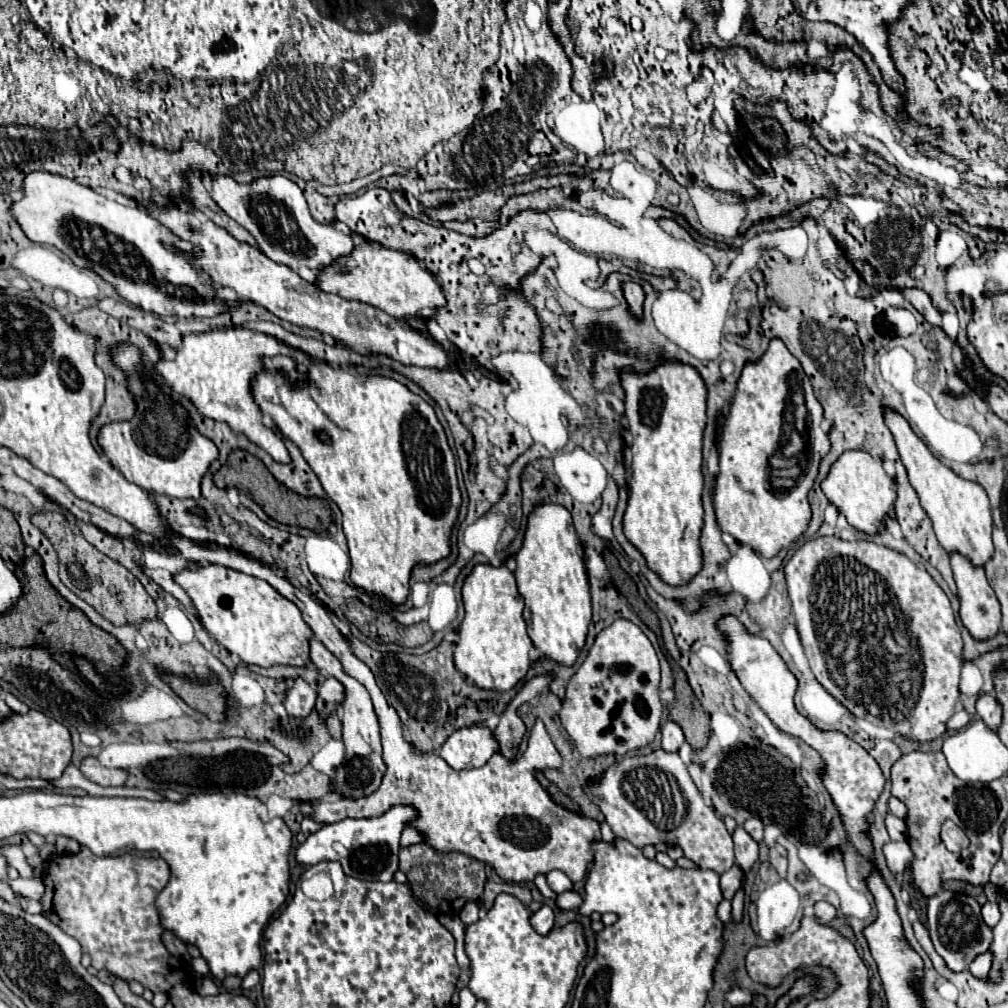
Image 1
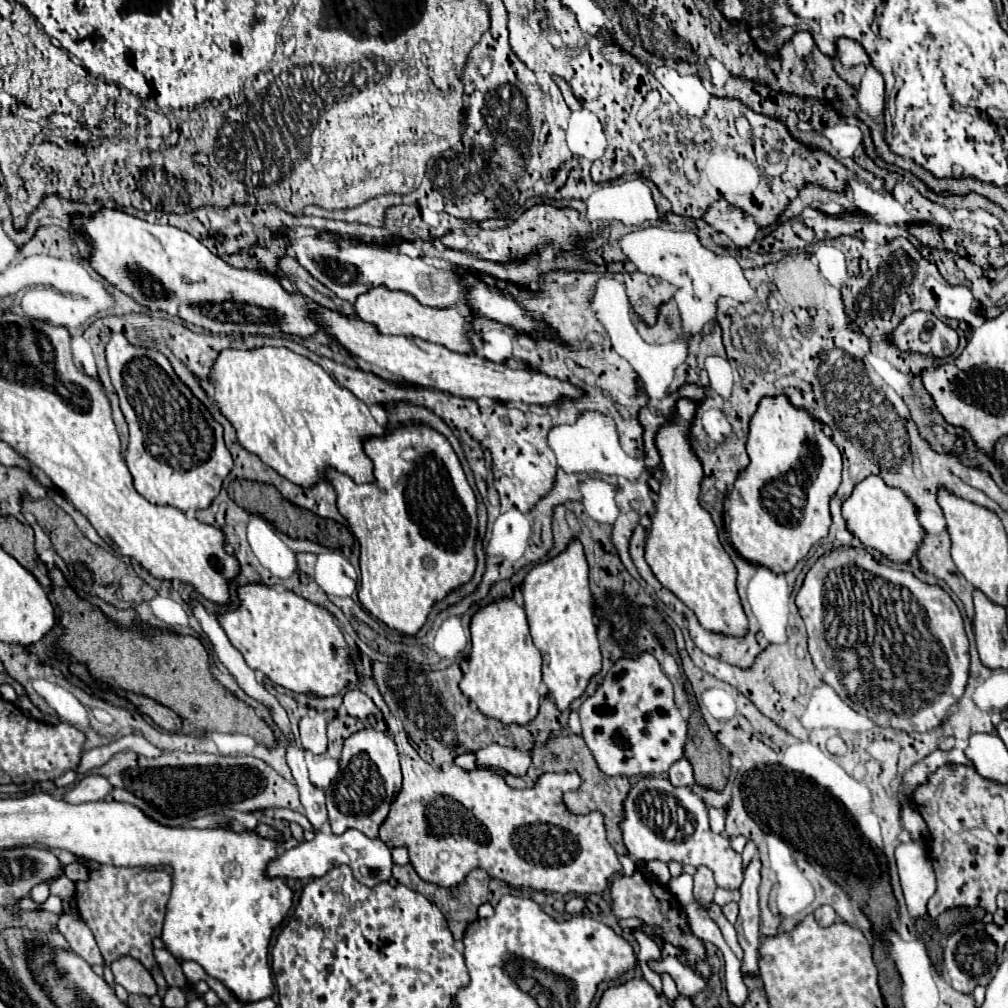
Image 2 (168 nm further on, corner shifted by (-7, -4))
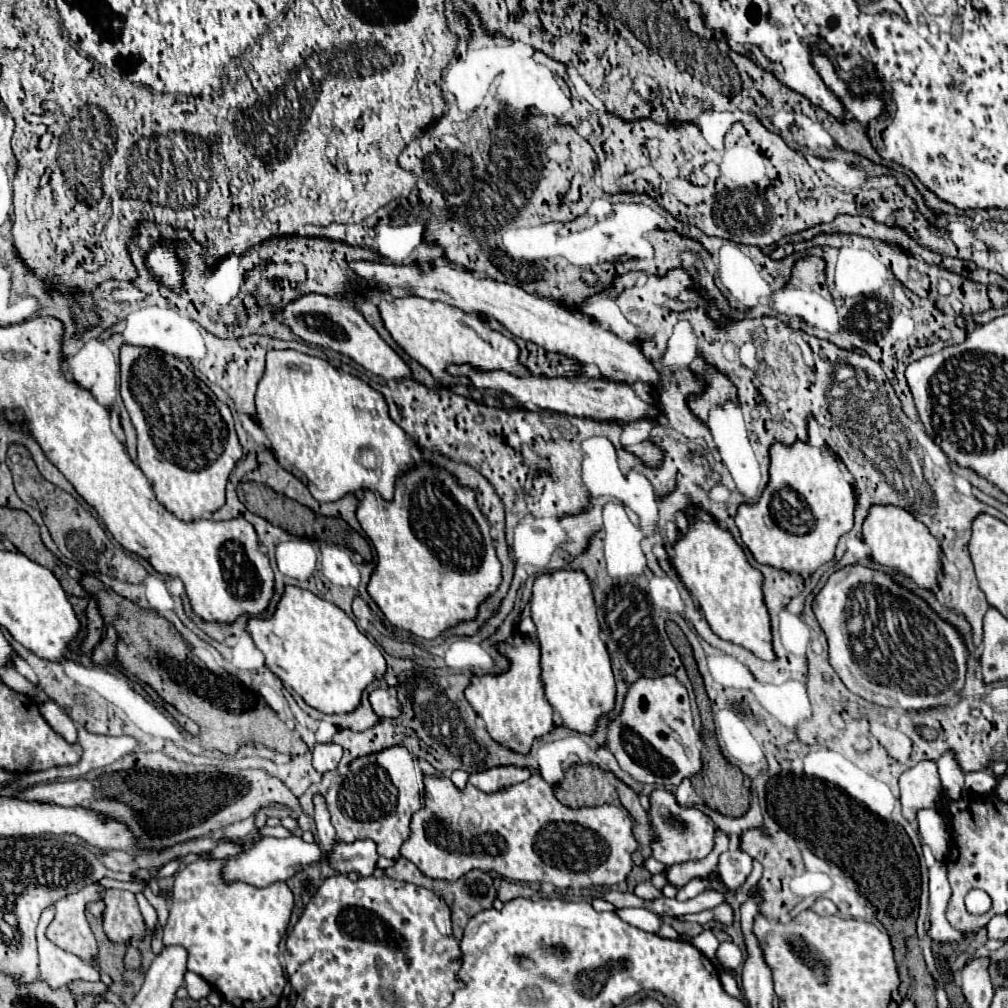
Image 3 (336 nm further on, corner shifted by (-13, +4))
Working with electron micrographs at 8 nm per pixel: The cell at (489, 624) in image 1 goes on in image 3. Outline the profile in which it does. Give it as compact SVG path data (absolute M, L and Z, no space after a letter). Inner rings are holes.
M530 636L522 644L504 642L496 646L510 658L510 670L502 676L472 676L466 688L466 700L474 712L484 720L488 734L496 744L518 754L530 754L532 742L554 730L554 710L544 698L544 686L540 682L540 648L532 644Z

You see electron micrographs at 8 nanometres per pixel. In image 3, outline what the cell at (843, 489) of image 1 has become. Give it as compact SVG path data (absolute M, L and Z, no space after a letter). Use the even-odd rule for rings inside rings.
M872 506L864 522L864 542L868 544L874 562L882 568L910 578L922 590L936 590L942 570L940 544L910 512L898 506Z

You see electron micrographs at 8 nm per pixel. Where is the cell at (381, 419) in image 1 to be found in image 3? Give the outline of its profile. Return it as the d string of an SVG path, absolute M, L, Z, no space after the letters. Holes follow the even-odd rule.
M418 466L404 474L396 486L392 502L382 500L376 492L364 492L356 516L378 554L378 564L370 578L368 592L396 628L408 630L424 640L434 640L448 628L474 620L480 604L494 594L502 582L502 564L490 538L490 524L478 510L474 492L462 488L438 466Z

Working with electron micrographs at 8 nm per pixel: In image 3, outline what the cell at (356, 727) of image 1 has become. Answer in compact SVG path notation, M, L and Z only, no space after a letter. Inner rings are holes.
M394 746L380 754L356 758L350 764L350 780L342 780L338 788L336 782L332 782L326 794L326 808L338 840L344 844L366 838L374 840L378 856L396 862L400 858L400 846L406 842L406 836L410 836L410 816L422 808L422 792L422 772L416 770L412 754L402 746Z

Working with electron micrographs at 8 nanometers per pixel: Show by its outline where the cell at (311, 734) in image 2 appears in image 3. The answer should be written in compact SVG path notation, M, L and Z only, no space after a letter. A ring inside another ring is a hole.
M316 744L312 750L312 758L314 758L314 768L320 774L324 774L338 766L342 758L342 748L338 744Z

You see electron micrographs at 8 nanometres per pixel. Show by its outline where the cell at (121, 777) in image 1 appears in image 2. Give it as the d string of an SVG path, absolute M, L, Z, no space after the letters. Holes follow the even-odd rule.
M90 772L88 776L84 776L78 786L74 786L64 800L72 802L72 804L80 804L80 802L92 802L92 800L104 800L110 792L112 792L112 784L108 782L108 778L104 778L102 774L94 774Z

